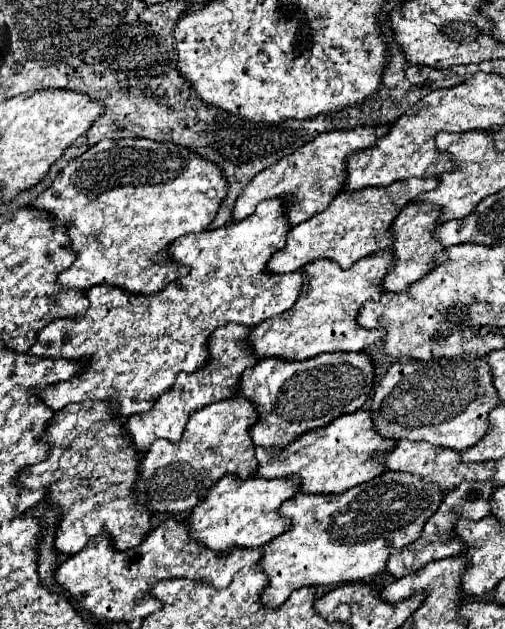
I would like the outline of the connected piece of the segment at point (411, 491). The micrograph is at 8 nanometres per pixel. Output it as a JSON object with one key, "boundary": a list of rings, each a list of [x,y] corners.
{"boundary":[[[384,472],[370,482],[364,482],[344,494],[328,494],[328,496],[304,496],[296,494],[280,506],[280,514],[290,520],[290,528],[270,540],[262,548],[262,558],[258,566],[268,576],[268,586],[264,588],[262,604],[268,608],[280,606],[294,590],[302,586],[332,586],[332,584],[348,584],[360,582],[368,576],[384,572],[386,560],[392,548],[404,548],[420,536],[426,520],[436,512],[442,502],[442,492],[418,476],[404,472]]]}

